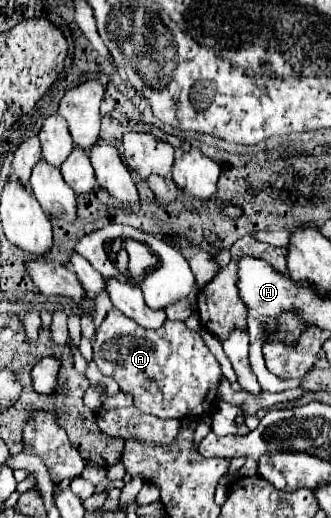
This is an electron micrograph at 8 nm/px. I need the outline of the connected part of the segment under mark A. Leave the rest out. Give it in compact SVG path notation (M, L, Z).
M112 308L104 318L102 326L96 330L96 338L92 346L94 346L94 362L98 370L104 376L112 376L118 382L120 390L126 396L134 398L134 406L140 412L158 418L176 418L176 420L192 416L192 418L202 418L208 426L212 426L212 412L218 402L218 386L220 386L222 370L218 360L206 348L202 336L198 332L188 330L184 322L166 320L162 328L146 330L138 326L134 320L126 318L120 310Z

